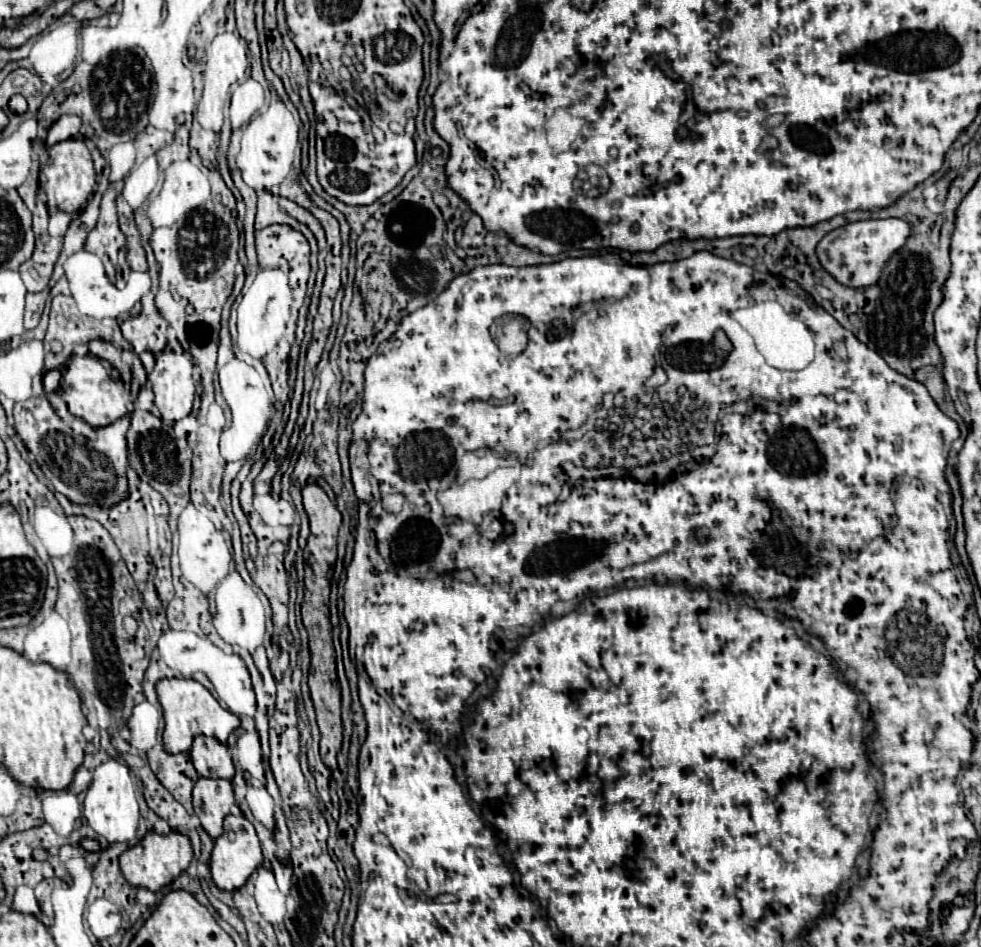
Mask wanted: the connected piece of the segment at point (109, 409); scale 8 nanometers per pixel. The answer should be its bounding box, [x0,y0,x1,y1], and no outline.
[61,355,127,427]

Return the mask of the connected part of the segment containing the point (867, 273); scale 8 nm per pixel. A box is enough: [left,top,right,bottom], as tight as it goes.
[817,219,913,289]

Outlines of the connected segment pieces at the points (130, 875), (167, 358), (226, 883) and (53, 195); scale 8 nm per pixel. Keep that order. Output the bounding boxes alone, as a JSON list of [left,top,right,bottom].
[[119,831,193,893],[149,349,195,421],[209,813,263,891],[41,139,97,213]]

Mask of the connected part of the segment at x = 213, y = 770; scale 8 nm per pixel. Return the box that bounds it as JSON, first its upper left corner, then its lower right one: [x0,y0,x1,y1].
[189,735,235,779]

